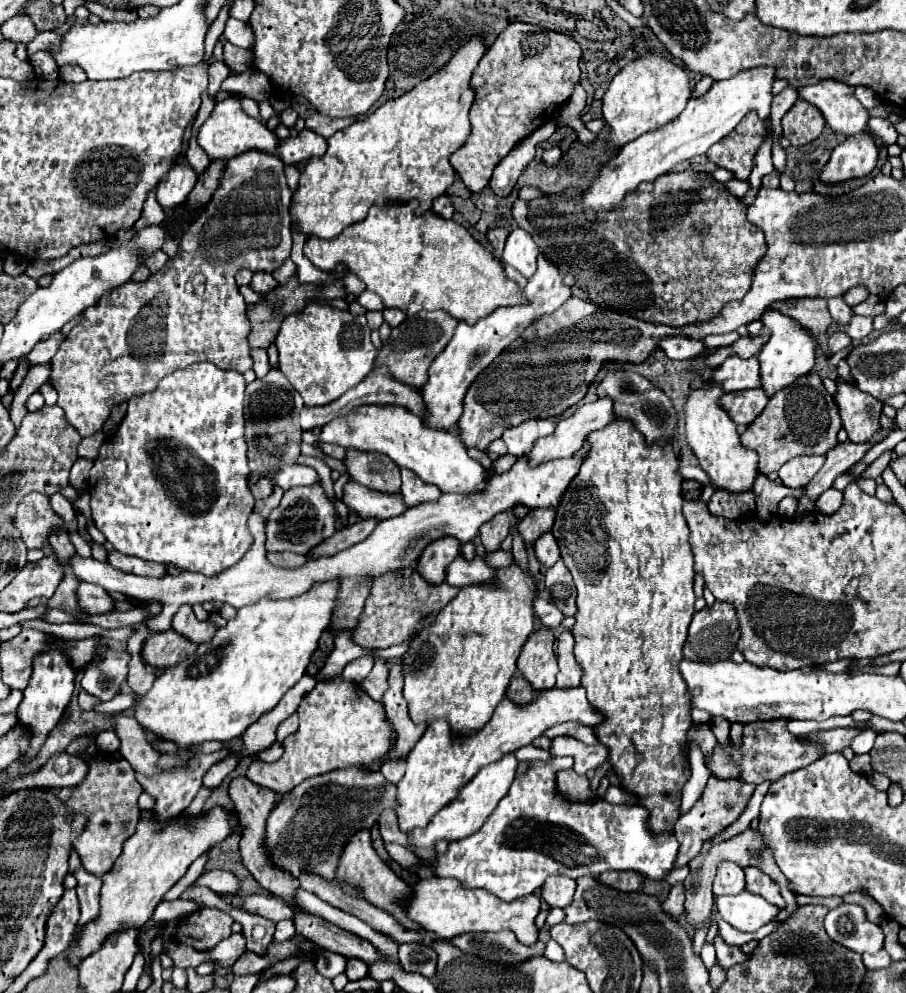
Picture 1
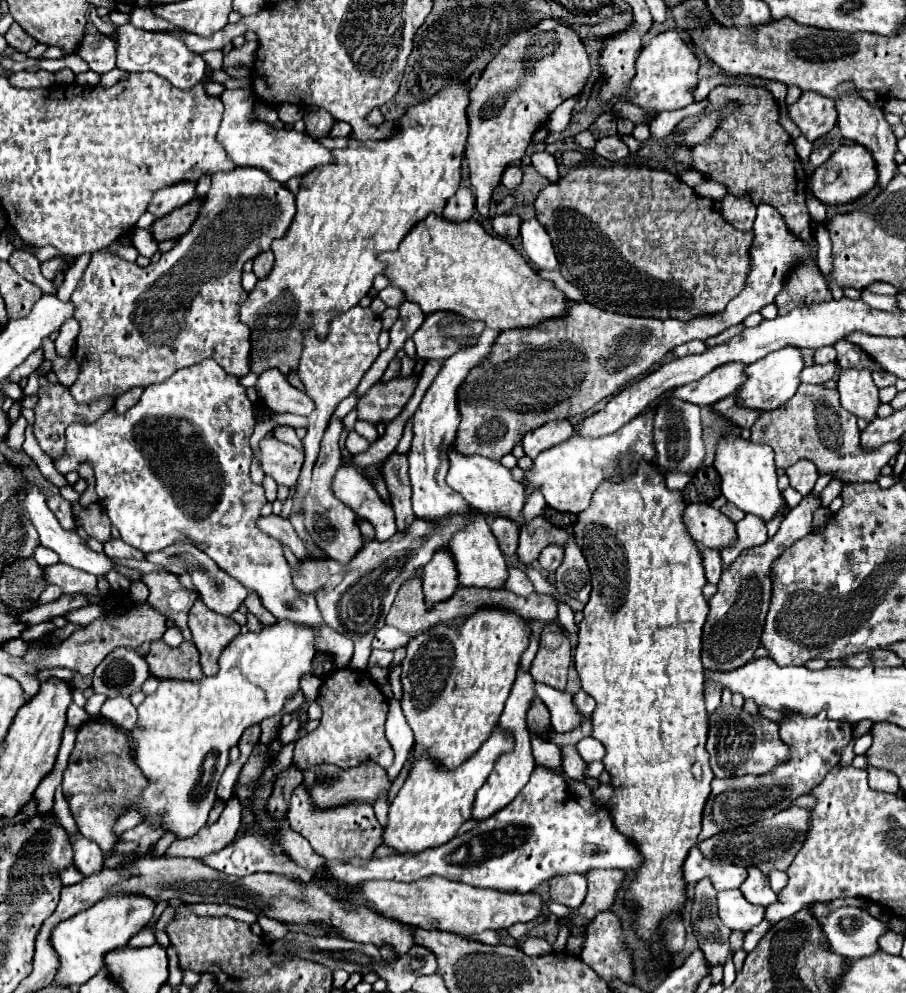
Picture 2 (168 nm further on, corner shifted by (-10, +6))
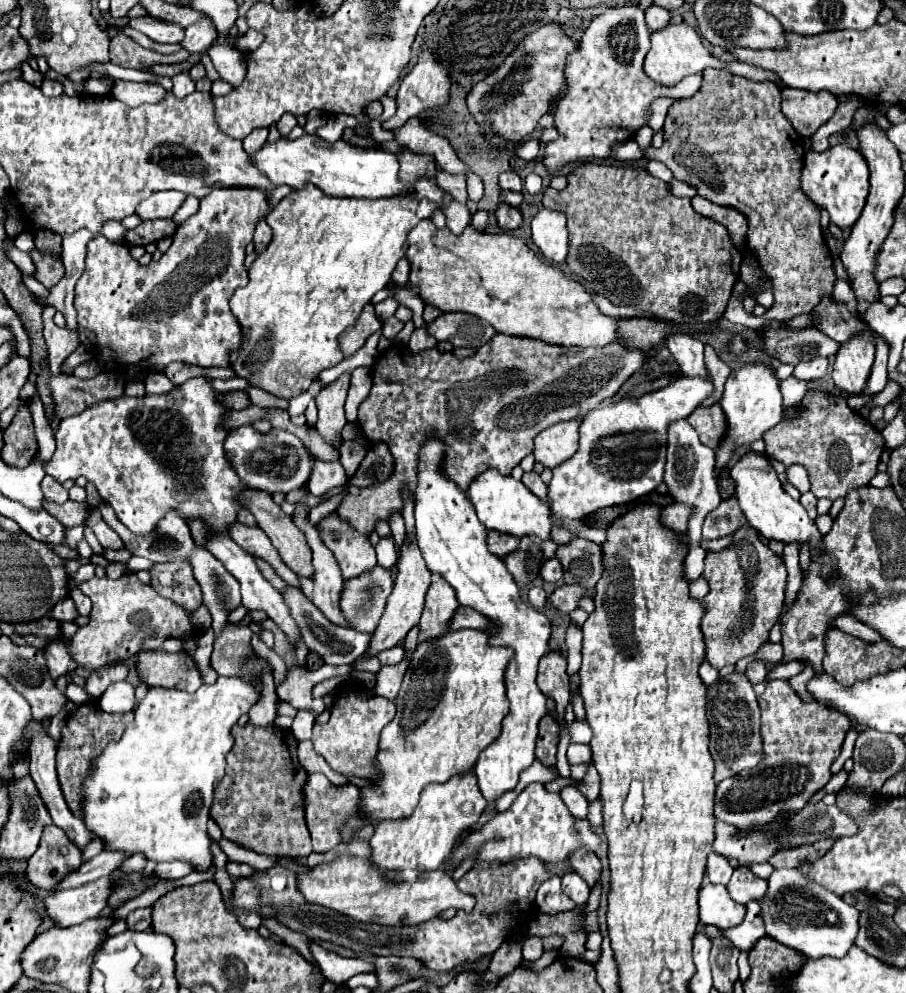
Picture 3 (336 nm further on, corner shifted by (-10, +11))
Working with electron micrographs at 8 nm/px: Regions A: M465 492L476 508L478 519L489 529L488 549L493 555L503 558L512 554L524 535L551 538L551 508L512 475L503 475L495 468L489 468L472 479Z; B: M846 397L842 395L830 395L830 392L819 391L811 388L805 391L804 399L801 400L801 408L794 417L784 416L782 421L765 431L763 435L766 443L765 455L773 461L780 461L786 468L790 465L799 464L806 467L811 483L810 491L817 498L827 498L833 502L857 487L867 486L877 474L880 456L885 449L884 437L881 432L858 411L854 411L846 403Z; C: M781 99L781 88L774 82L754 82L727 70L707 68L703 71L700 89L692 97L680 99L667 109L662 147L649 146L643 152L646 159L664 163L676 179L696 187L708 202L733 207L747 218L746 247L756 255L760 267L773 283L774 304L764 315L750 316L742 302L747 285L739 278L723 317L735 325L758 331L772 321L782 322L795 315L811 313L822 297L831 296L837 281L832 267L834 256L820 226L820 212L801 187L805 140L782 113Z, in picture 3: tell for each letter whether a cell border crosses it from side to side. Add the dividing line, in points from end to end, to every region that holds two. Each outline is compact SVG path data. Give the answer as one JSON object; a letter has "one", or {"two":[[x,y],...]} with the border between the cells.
{"A":{"two":[[489,530],[501,530],[519,538]]},"B":"one","C":"one"}

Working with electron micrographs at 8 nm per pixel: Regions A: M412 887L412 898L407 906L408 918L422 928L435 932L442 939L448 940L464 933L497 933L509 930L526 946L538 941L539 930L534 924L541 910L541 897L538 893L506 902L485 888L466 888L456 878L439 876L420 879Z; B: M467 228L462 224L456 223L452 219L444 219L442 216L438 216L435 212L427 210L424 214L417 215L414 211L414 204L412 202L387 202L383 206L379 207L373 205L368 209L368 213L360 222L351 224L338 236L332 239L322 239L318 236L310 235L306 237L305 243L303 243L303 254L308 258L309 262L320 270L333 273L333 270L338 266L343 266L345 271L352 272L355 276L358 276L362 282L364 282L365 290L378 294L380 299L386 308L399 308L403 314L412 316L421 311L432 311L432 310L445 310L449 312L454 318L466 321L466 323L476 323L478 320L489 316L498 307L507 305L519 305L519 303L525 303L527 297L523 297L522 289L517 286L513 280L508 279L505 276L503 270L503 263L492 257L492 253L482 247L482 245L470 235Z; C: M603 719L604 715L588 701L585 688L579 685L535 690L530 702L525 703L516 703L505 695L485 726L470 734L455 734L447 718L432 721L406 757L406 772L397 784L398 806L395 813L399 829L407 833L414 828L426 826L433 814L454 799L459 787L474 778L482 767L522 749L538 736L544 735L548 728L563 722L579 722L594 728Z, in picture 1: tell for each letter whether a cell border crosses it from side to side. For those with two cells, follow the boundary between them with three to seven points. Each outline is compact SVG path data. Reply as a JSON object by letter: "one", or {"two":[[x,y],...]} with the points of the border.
{"A":"one","B":"one","C":"one"}

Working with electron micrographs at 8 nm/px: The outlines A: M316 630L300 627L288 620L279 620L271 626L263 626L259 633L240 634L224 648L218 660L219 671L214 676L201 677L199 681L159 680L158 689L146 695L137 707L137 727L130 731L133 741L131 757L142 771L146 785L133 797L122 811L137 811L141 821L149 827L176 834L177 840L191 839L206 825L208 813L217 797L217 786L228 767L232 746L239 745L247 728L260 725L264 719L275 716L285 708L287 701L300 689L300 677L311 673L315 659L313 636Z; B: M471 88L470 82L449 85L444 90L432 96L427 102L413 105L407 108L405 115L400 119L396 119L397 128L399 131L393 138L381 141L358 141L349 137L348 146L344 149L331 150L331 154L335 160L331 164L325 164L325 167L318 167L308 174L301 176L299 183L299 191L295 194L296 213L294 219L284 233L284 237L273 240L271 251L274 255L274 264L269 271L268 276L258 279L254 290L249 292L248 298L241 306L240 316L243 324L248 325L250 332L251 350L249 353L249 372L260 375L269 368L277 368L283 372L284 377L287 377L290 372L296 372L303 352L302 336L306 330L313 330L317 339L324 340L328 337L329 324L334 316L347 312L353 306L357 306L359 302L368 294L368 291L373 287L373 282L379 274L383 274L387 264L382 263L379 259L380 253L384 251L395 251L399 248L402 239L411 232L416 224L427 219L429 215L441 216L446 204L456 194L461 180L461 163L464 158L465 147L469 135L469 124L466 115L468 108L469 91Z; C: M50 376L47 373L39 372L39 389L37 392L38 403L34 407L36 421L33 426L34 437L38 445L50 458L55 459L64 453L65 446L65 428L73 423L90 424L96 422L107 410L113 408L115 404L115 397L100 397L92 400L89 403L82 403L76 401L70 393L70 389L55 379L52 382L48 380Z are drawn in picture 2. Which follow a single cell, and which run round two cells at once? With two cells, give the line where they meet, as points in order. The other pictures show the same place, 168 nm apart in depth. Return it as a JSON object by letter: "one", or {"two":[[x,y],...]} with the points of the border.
{"A":"one","B":"one","C":"one"}

